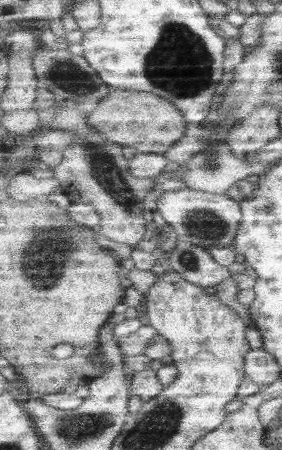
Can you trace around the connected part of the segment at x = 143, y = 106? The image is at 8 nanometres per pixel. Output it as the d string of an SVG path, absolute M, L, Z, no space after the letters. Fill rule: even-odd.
M112 91L108 97L100 101L100 105L92 113L88 113L90 127L96 127L96 131L106 135L113 142L123 147L136 147L139 152L164 154L175 143L178 143L188 129L188 122L184 119L182 111L154 95L154 93L136 93L136 91Z

